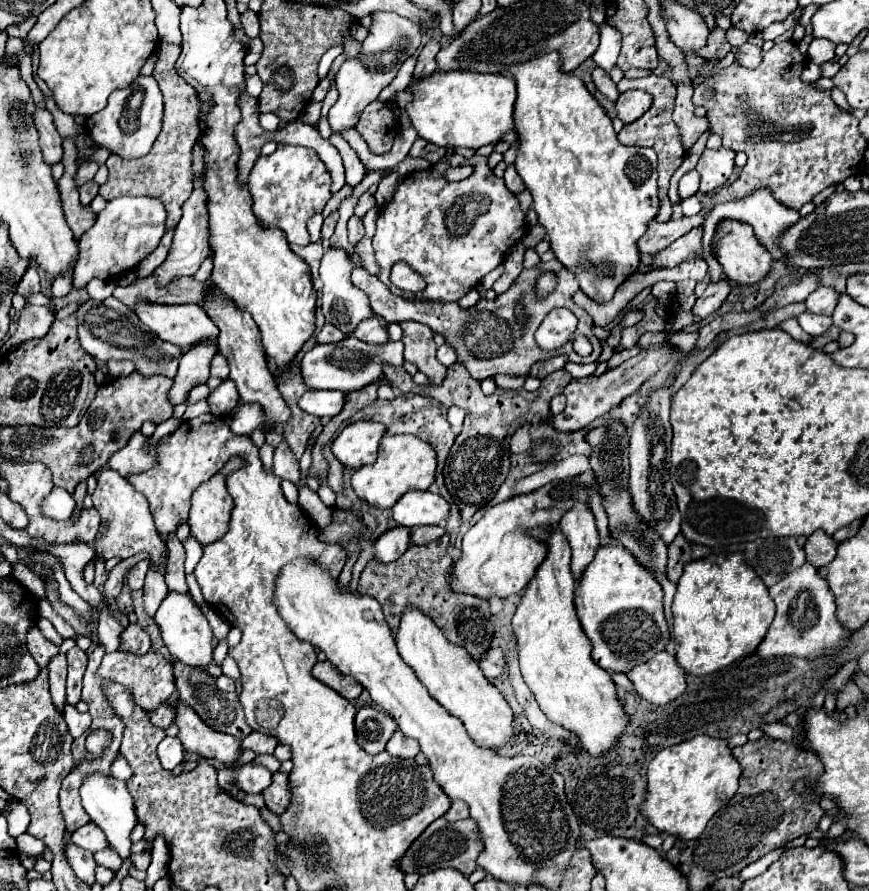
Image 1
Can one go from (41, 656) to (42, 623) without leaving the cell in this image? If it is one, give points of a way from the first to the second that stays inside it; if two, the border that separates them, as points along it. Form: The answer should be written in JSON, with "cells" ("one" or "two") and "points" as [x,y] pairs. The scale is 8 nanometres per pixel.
{"cells":"two","points":[[35,622],[38,628],[40,628],[43,636],[45,638],[48,638],[48,640],[50,640],[51,642],[54,642],[59,647]]}

